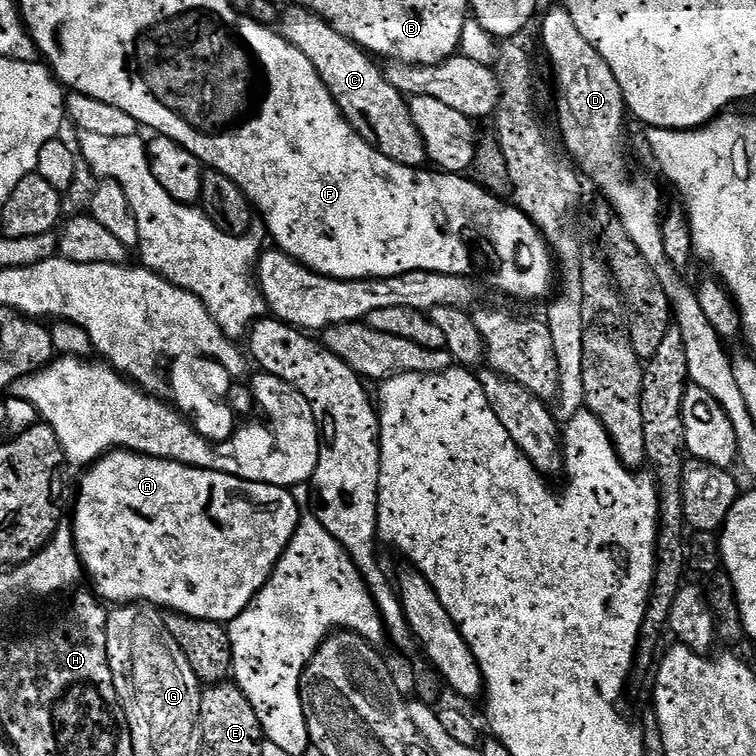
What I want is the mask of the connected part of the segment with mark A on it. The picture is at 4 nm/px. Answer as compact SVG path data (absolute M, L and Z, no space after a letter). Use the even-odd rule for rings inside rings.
M113 450L108 453L107 456L101 456L95 464L91 465L87 469L88 472L84 476L84 481L80 484L80 497L75 497L74 508L76 504L76 524L74 523L74 531L76 533L76 549L80 555L80 566L85 573L88 572L92 575L91 587L94 589L95 595L99 597L101 601L107 602L112 606L119 606L122 604L138 604L146 603L151 604L161 610L167 610L168 612L177 612L178 614L186 614L190 618L202 618L203 620L209 620L215 624L227 625L234 618L238 618L243 612L250 606L250 602L256 599L256 595L262 590L262 586L266 586L266 582L272 576L272 571L276 569L276 563L282 558L282 554L288 549L288 544L294 538L296 533L296 527L300 525L300 518L302 515L302 508L296 505L296 500L291 491L286 488L279 488L278 486L270 486L269 484L263 484L262 482L250 482L249 480L243 480L242 478L234 478L230 474L222 474L221 472L215 472L214 470L206 470L205 468L195 468L194 466L186 466L182 462L177 460L167 460L166 458L154 458L153 456L147 456L145 452L125 452L123 450Z

